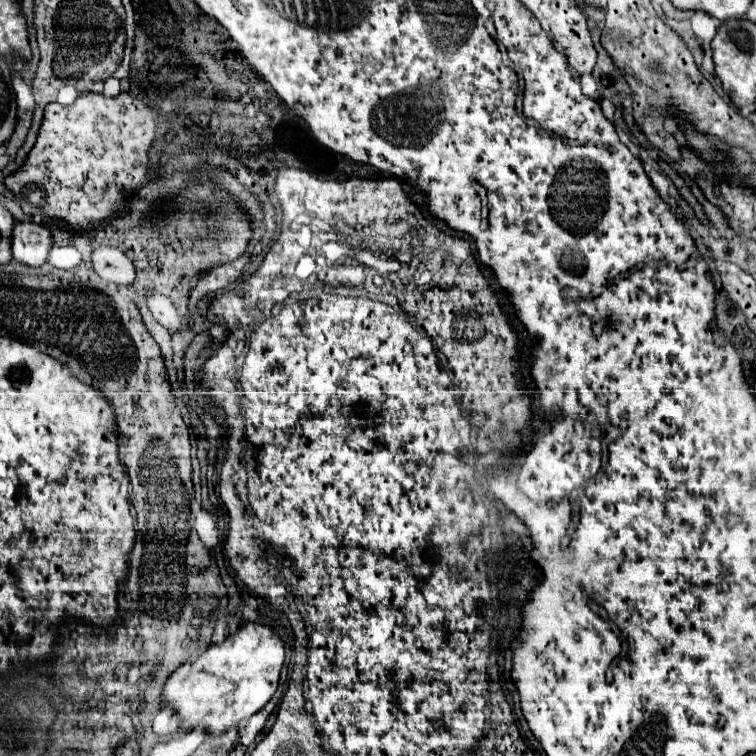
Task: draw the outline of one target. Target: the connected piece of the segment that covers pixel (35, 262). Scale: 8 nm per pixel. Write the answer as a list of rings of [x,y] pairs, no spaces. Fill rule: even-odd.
[[[18,222],[12,228],[12,258],[28,266],[42,266],[52,248],[50,230],[36,222]]]

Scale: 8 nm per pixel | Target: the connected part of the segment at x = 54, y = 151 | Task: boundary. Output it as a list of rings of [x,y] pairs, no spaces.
[[[128,92],[118,94],[116,98],[82,94],[70,106],[52,102],[44,108],[44,118],[34,148],[28,152],[24,164],[14,174],[4,178],[4,186],[14,192],[16,202],[26,216],[40,214],[46,220],[62,218],[72,226],[88,226],[96,220],[104,220],[124,206],[126,196],[142,186],[148,170],[148,148],[154,142],[154,118],[156,112]]]

